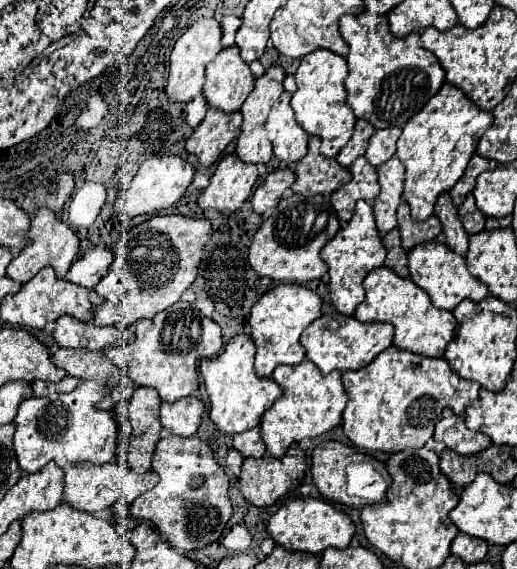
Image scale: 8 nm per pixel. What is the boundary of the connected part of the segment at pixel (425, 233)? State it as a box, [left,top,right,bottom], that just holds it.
[397,202,441,252]

